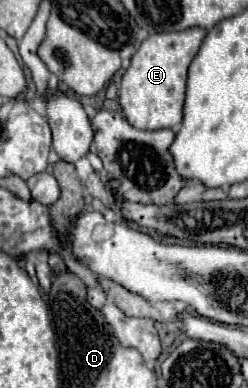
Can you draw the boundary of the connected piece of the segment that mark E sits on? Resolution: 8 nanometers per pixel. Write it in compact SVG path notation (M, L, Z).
M188 28L182 32L164 32L148 36L136 54L128 70L122 76L118 100L122 112L130 124L142 130L178 128L182 124L182 104L186 92L186 72L190 60L198 54L198 48L206 36L204 28Z

